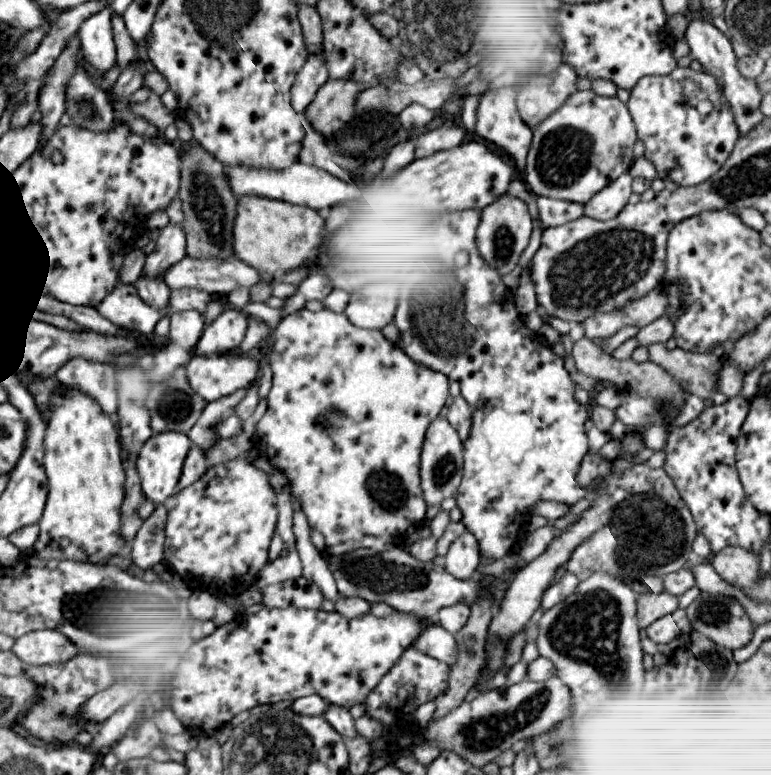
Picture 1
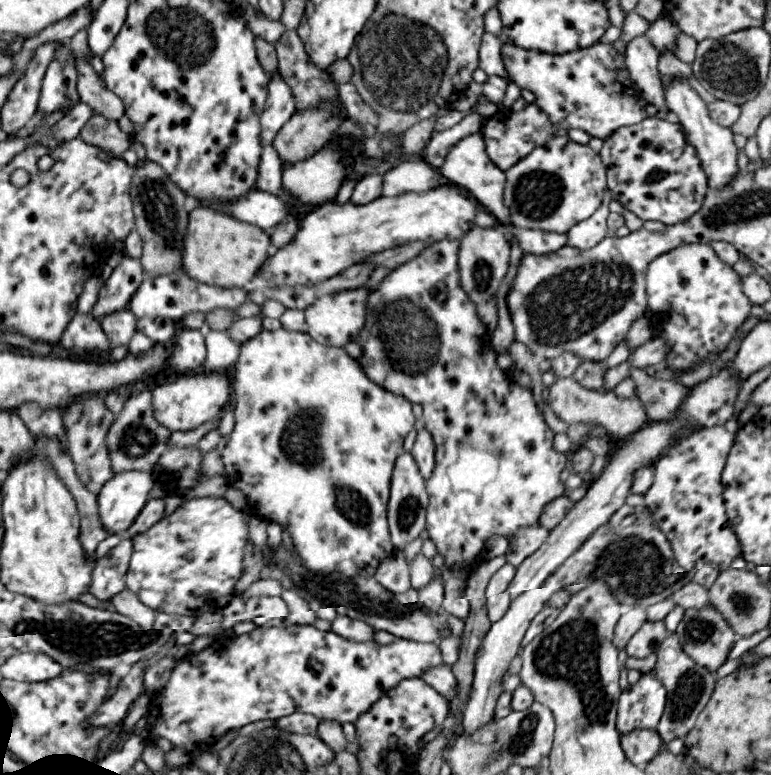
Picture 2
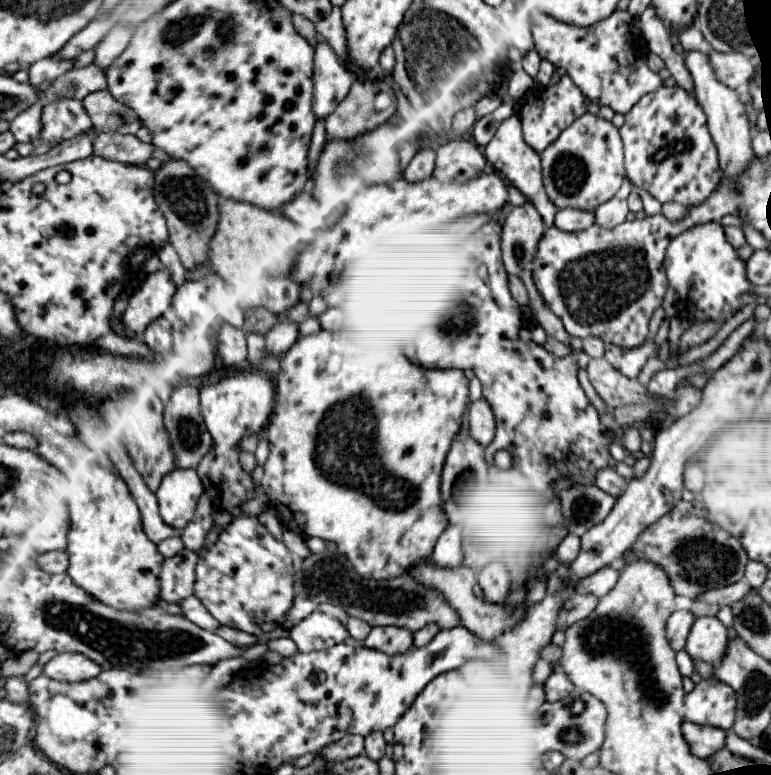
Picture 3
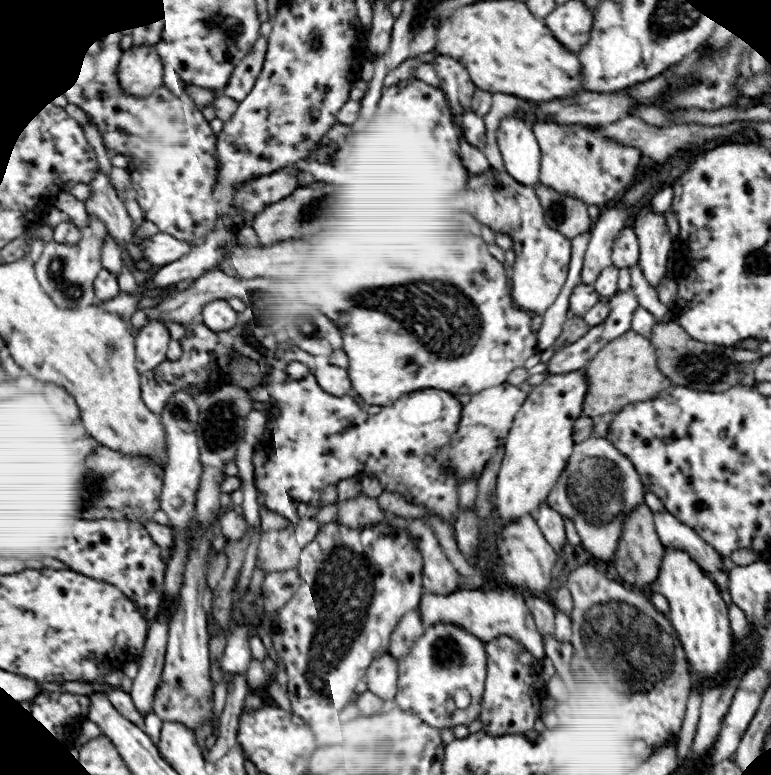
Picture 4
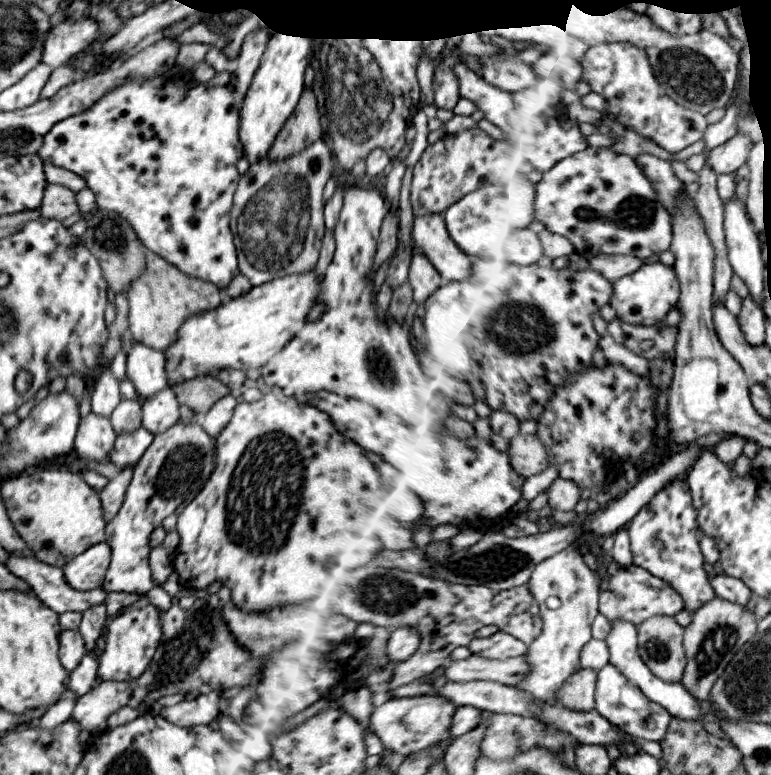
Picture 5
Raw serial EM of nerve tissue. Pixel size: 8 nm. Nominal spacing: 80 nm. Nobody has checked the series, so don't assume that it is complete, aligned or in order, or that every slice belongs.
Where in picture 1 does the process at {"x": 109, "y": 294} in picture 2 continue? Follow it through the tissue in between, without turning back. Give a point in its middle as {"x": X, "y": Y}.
{"x": 172, "y": 248}

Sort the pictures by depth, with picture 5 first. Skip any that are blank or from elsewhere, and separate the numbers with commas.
5, 4, 3, 2, 1

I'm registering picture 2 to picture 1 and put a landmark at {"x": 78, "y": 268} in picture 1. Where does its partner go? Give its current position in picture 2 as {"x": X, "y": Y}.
{"x": 37, "y": 291}

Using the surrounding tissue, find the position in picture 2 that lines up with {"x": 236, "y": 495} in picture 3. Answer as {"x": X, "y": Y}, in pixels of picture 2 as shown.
{"x": 191, "y": 482}

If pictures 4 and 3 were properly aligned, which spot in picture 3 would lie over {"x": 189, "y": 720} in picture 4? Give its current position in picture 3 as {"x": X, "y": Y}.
{"x": 770, "y": 331}

